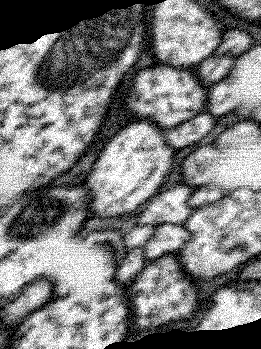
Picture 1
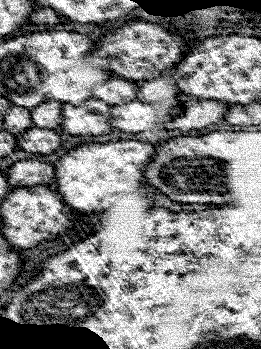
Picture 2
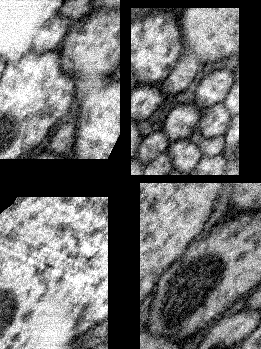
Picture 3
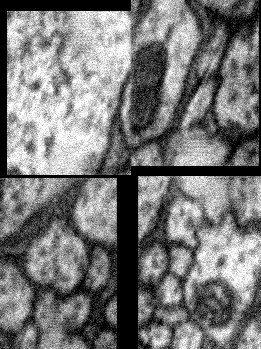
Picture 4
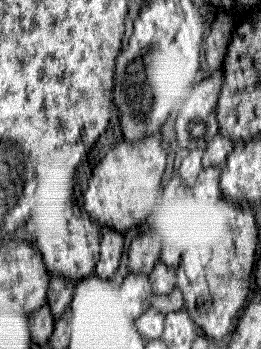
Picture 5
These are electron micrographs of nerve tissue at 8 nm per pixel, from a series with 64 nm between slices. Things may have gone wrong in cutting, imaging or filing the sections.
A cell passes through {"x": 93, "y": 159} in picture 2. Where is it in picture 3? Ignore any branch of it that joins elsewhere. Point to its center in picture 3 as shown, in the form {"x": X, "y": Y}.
{"x": 226, "y": 20}

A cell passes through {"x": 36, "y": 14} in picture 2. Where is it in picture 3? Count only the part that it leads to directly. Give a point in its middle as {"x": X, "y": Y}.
{"x": 62, "y": 142}

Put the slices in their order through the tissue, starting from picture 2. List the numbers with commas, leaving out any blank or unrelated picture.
2, 4, 3, 5, 1

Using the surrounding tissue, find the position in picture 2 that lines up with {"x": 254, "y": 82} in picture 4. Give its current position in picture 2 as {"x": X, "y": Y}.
{"x": 236, "y": 68}

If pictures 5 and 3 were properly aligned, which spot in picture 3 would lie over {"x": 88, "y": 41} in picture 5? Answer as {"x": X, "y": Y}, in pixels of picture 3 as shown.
{"x": 163, "y": 219}

